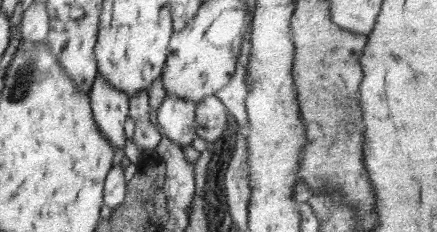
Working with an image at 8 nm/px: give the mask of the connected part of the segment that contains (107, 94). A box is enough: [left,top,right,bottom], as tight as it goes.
[89,75,129,153]

